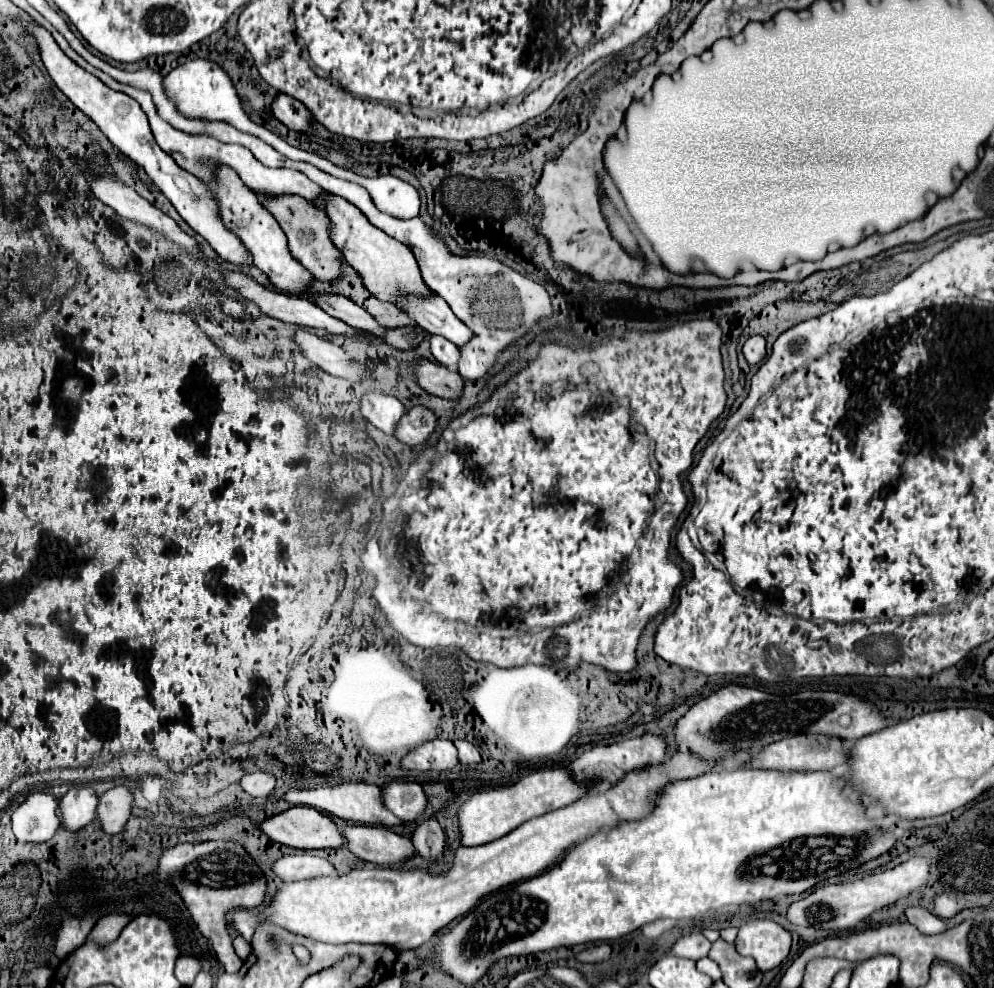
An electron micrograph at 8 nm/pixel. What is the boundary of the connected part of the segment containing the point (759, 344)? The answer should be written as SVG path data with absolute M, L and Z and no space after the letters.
M751 336L745 344L743 344L743 354L745 354L745 360L753 366L753 364L759 364L763 358L765 358L765 338L763 336Z

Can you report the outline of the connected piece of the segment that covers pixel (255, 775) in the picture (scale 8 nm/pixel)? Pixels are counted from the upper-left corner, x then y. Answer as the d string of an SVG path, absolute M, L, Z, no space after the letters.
M257 770L257 772L251 772L251 774L245 774L241 778L241 786L247 794L255 796L255 798L267 798L271 794L271 790L275 788L275 776L271 772L263 772L263 770Z

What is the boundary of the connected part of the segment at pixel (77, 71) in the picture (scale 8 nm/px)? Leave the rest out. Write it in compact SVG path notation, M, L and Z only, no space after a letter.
M29 26L27 30L29 30L29 34L33 34L37 38L43 64L45 64L49 76L53 78L55 86L81 112L85 112L125 156L129 156L137 166L141 166L147 172L151 182L169 198L169 202L175 206L175 210L181 214L181 218L197 234L201 234L223 260L233 262L233 264L253 264L253 260L249 260L249 252L245 252L245 248L241 248L241 242L237 240L237 236L233 236L231 232L225 232L225 228L221 228L221 220L217 220L217 208L213 208L213 200L209 200L209 196L205 196L205 188L201 188L201 182L187 170L179 168L175 164L175 160L157 146L157 142L149 130L147 116L141 110L141 106L131 96L111 90L97 76L89 74L87 70L77 66L71 58L67 58L65 52L57 46L53 36L45 28Z

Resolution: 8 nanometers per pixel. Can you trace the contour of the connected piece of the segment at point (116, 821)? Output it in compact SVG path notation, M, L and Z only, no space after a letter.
M115 786L107 790L103 796L99 796L97 822L101 830L109 836L117 834L131 818L131 804L133 804L133 796L125 786Z

